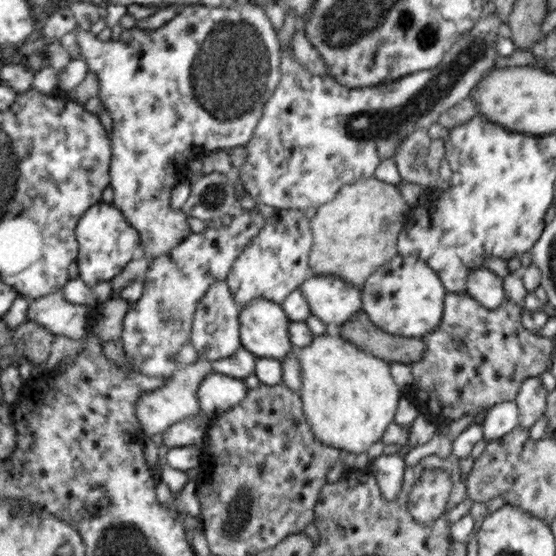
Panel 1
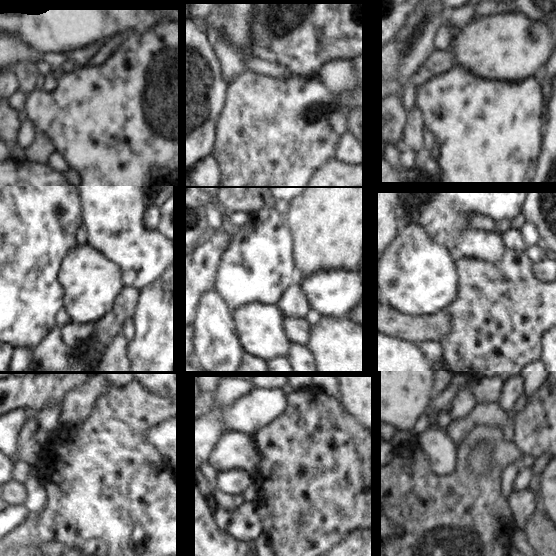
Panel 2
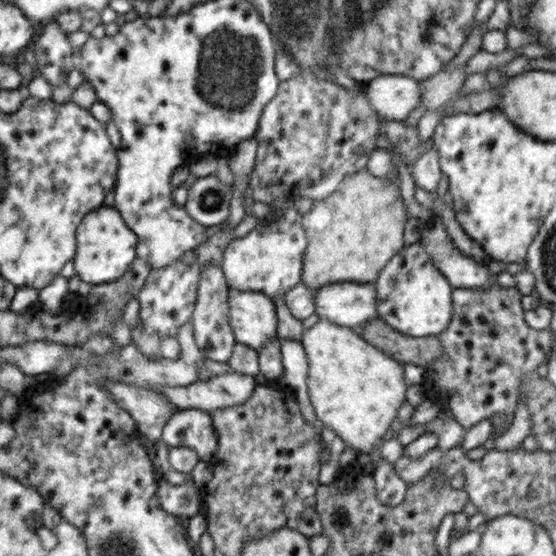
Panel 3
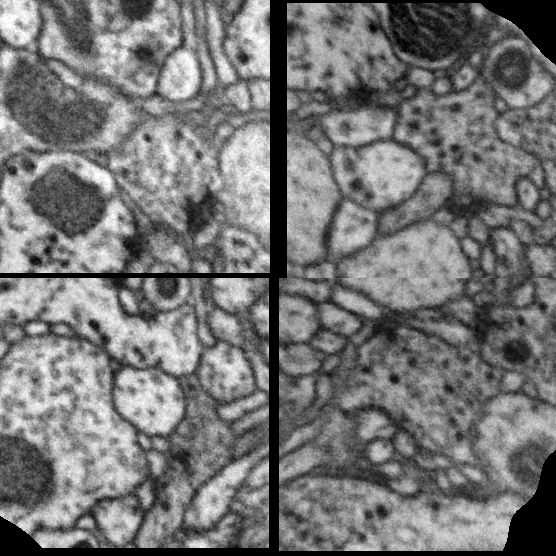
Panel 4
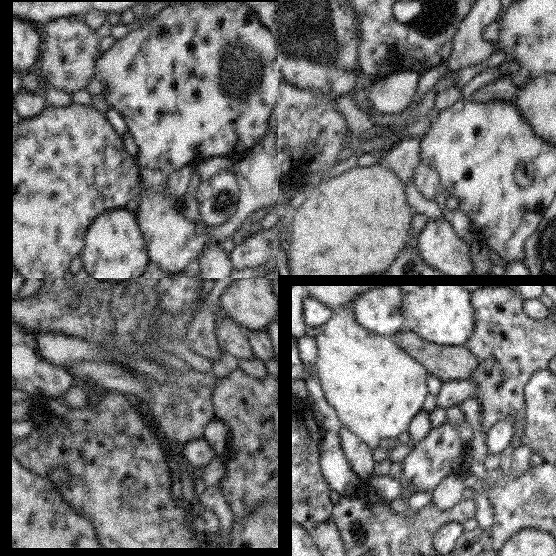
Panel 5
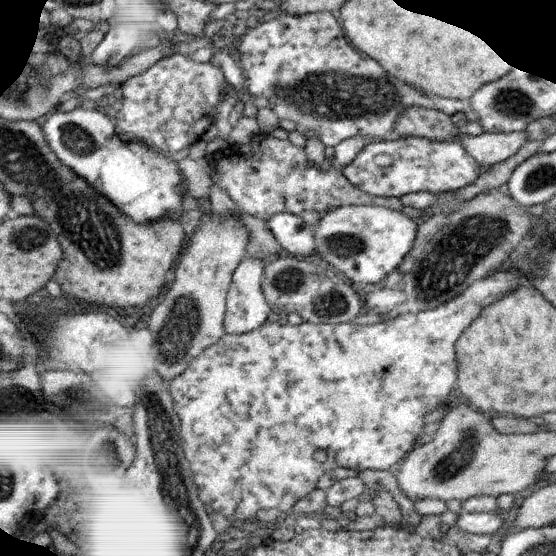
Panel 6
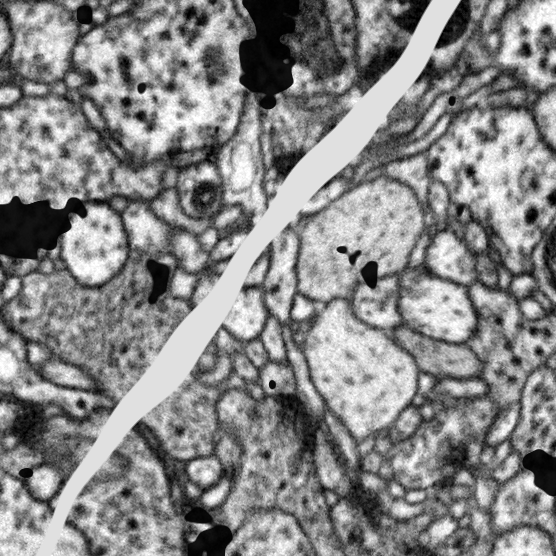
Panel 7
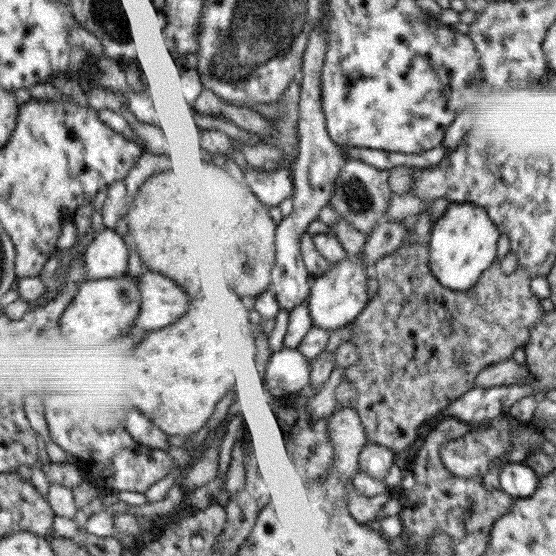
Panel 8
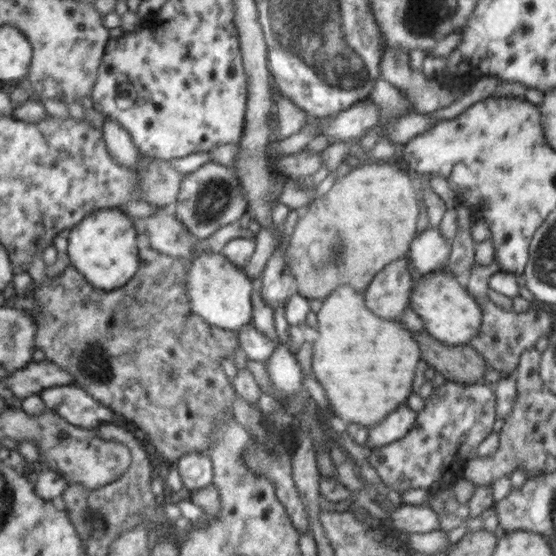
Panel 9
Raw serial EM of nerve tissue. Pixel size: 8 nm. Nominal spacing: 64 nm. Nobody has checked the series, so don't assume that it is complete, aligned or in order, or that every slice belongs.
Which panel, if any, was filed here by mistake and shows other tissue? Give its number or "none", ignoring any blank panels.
6

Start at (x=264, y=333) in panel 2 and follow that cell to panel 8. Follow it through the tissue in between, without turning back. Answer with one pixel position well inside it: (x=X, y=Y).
(x=337, y=299)

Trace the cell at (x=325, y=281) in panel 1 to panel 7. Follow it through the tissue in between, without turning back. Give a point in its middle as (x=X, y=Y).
(x=376, y=302)

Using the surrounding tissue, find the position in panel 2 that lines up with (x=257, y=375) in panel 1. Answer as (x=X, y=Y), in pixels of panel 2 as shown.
(x=288, y=383)

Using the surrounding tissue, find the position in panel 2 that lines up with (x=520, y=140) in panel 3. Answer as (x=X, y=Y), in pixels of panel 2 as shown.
(x=495, y=87)

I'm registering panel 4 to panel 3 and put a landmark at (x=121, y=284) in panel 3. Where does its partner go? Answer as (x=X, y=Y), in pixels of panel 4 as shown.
(x=188, y=404)

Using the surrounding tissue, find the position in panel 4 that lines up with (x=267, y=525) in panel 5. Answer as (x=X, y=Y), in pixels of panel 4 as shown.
(x=480, y=430)

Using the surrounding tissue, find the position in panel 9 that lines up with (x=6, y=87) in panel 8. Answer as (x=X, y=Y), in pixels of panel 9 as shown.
(x=545, y=85)

